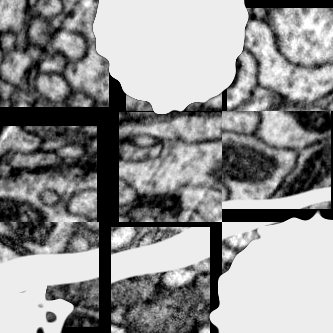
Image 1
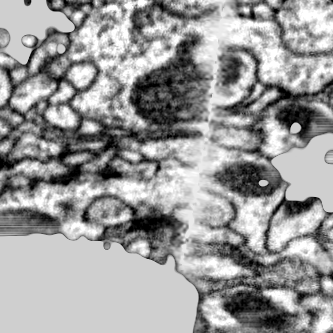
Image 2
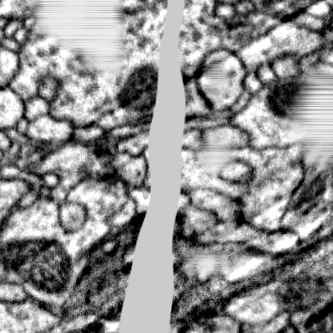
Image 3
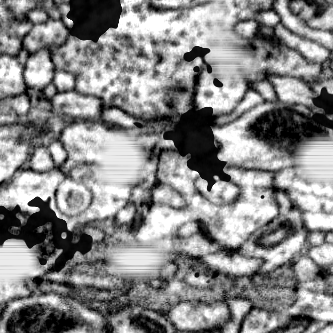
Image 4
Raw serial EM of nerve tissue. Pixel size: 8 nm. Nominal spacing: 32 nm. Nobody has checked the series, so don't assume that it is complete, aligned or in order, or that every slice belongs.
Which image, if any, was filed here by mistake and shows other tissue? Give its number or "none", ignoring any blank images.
none

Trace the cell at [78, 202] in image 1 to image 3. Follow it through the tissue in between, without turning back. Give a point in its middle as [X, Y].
[124, 216]

